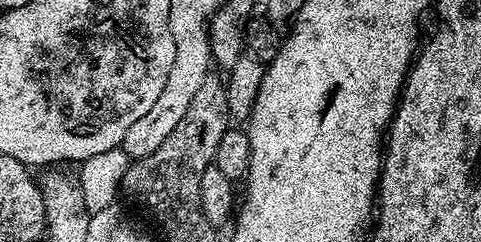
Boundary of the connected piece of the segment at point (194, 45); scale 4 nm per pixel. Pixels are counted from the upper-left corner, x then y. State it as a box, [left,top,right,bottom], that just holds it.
[121,28,212,160]

